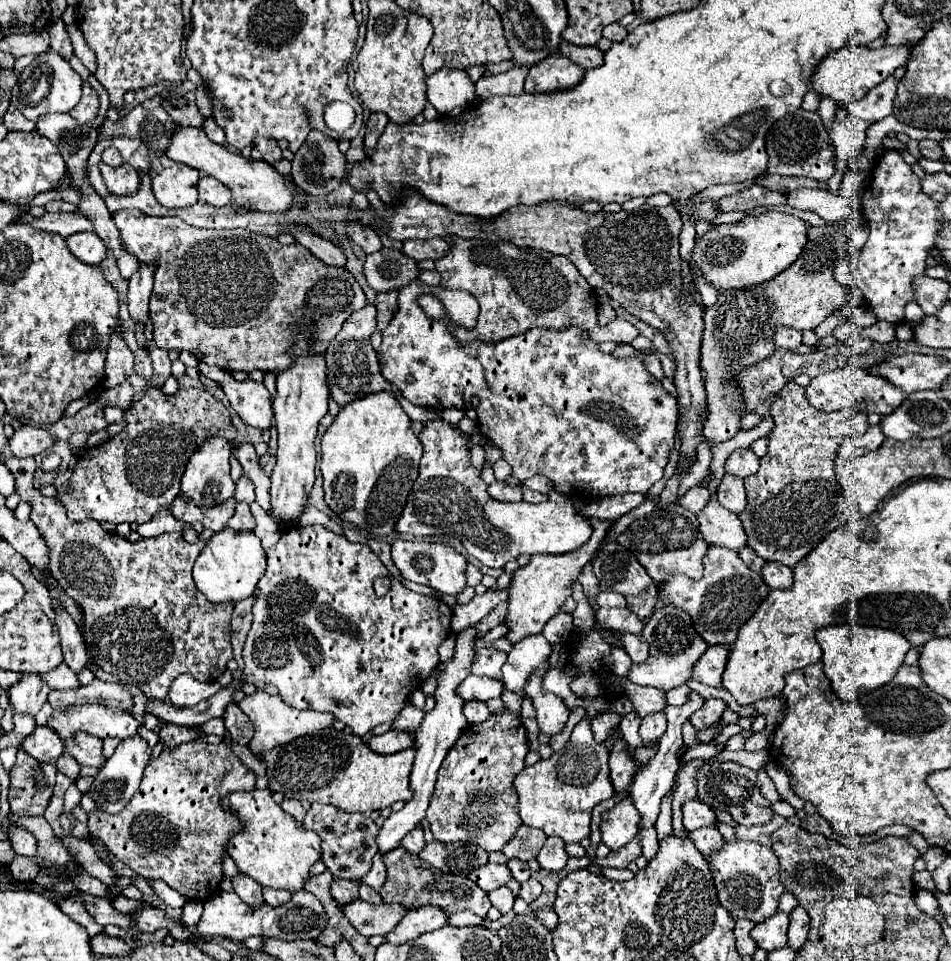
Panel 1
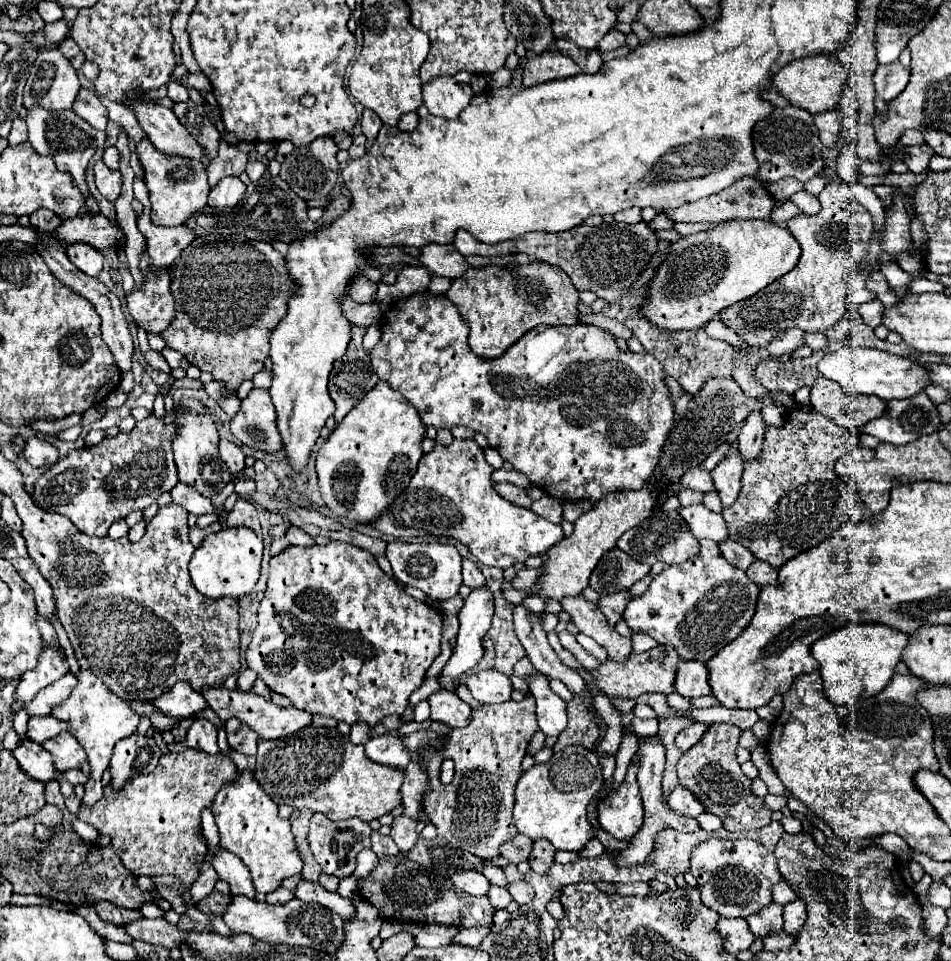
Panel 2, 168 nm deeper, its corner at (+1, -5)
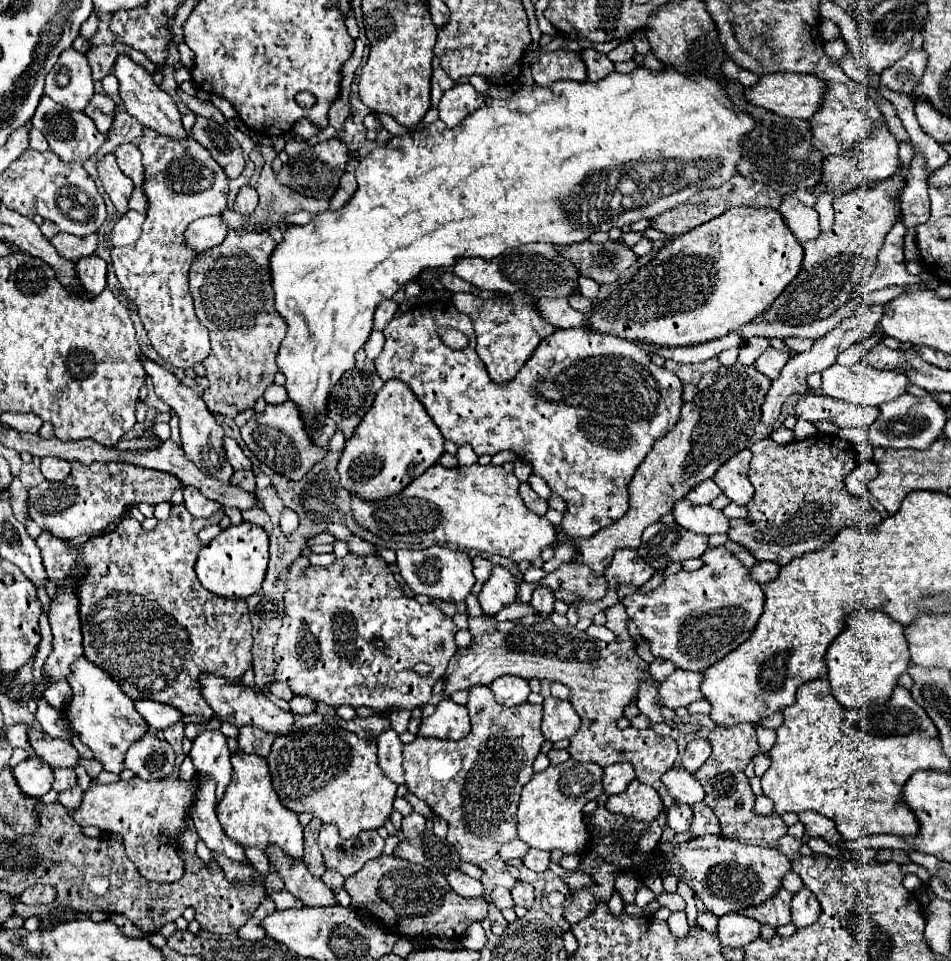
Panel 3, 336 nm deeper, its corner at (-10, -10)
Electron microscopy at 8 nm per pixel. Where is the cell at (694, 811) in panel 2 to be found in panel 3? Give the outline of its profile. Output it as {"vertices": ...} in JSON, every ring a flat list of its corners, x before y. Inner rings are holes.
{"vertices":[[671,767,661,775,663,785,667,787,669,795,673,795,679,803,699,803,703,801,703,787,699,785,699,781,693,777,693,773,679,769,679,767]]}

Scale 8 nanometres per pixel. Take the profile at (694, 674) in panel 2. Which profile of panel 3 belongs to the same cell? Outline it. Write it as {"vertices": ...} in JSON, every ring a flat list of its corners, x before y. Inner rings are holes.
{"vertices":[[675,669,659,685,659,705,667,709,679,709,679,707,687,707,693,701,699,701,703,697,703,693,699,691,701,681,703,681,701,673]]}

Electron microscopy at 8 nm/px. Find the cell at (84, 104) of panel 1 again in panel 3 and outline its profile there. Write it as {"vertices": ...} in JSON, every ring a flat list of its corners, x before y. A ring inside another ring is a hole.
{"vertices":[[95,93,85,107,85,115,95,121,95,127,101,133,109,131,109,127,113,123,113,111,115,111,113,99,107,95,101,95,101,93]]}

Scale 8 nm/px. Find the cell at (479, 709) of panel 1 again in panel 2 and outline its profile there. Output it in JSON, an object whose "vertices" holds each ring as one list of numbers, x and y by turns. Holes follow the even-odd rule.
{"vertices":[[436,690,428,698,430,718,436,722,444,722,452,728,464,728,472,720,472,706,462,702,456,694,448,694,448,690]]}

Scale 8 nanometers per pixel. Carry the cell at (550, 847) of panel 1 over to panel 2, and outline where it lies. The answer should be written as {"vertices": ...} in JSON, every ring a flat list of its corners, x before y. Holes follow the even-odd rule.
{"vertices":[[536,840,534,850,532,850,532,858,528,858,528,864,534,872,548,874,550,866,554,864,554,854,556,854,556,848,548,840]]}

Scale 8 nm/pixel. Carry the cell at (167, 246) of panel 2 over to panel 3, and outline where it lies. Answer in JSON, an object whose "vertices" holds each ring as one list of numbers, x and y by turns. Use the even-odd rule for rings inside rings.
{"vertices":[[209,215,193,221,187,229,187,245,195,251,205,251,219,245,229,231,229,225,221,219,221,215]]}

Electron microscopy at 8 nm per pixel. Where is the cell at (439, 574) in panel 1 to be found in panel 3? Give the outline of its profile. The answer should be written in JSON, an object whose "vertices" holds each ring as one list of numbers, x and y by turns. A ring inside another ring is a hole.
{"vertices":[[427,547,421,551,397,551,397,567,405,583,419,595,429,595,433,599,441,601,451,601,459,603,465,601,465,597,471,593,475,585,475,575,473,575,473,565,471,557,465,551,459,549,449,549,449,547]]}

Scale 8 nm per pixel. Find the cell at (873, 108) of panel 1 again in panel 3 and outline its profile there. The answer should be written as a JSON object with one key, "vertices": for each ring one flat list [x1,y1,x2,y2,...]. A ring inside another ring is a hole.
{"vertices":[[909,49,899,63,895,63,893,67,889,67,887,71,883,71,881,75,881,83,893,91,899,93,913,93,913,89,917,87,919,79,923,77,927,65,927,53,925,49]]}

